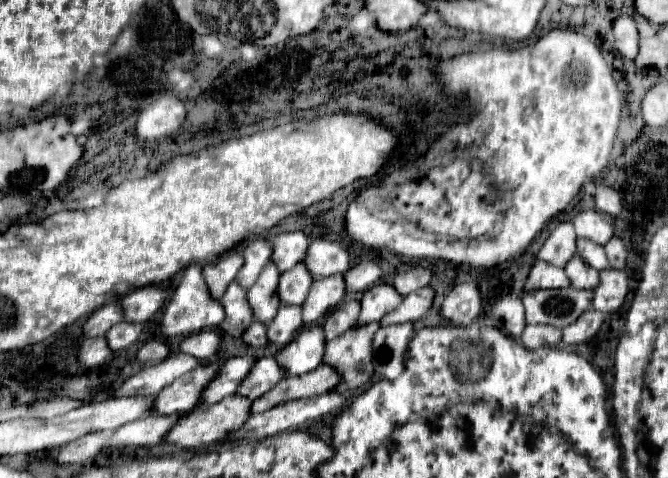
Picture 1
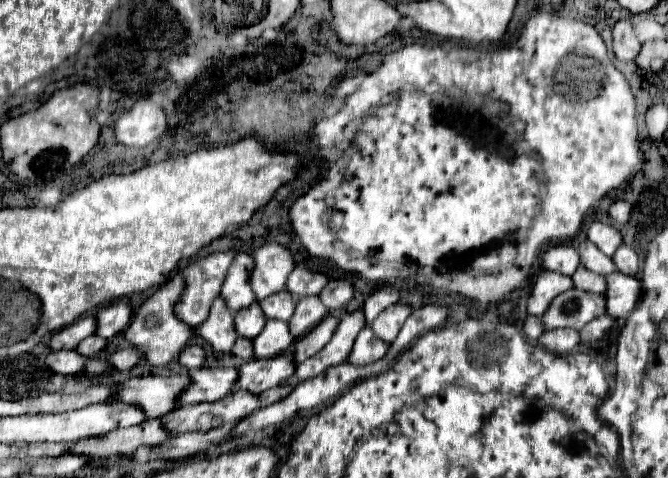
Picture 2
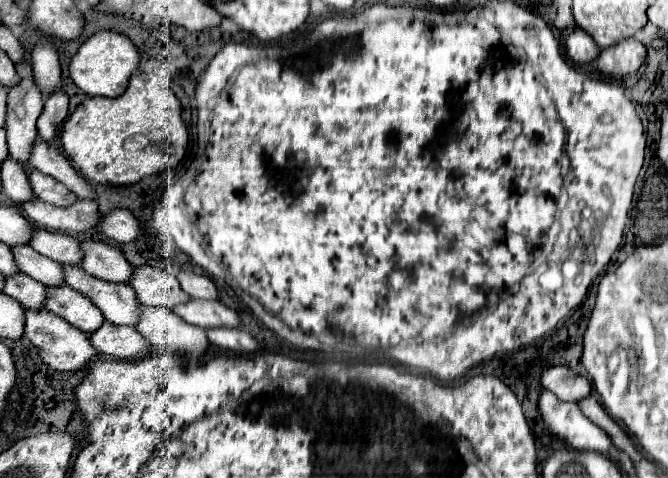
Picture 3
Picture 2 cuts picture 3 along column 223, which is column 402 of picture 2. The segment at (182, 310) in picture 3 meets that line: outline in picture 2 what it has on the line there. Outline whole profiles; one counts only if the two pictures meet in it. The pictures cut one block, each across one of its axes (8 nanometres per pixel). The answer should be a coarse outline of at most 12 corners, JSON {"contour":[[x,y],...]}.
{"contour":[[408,304],[388,306],[370,324],[374,334],[392,342],[406,318]]}

